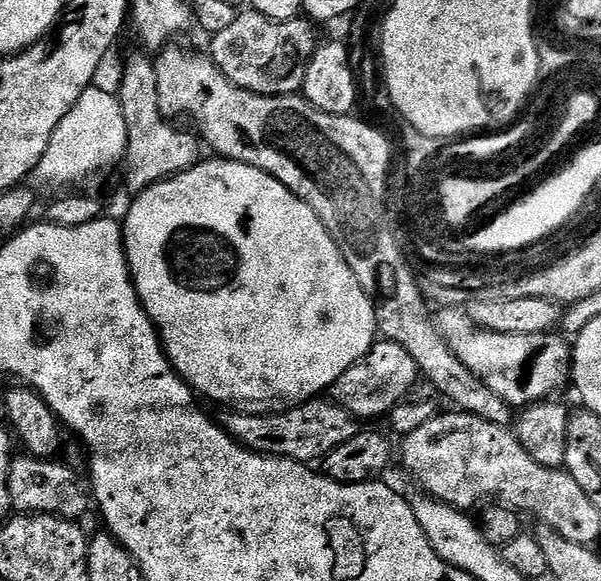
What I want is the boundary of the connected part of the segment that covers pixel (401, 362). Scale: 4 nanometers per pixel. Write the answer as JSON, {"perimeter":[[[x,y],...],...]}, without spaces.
{"perimeter":[[[380,339],[362,360],[337,378],[333,386],[333,399],[356,420],[366,422],[378,416],[386,417],[412,395],[411,387],[420,380],[419,367],[417,362],[413,362],[409,350],[397,346],[392,340]]]}

